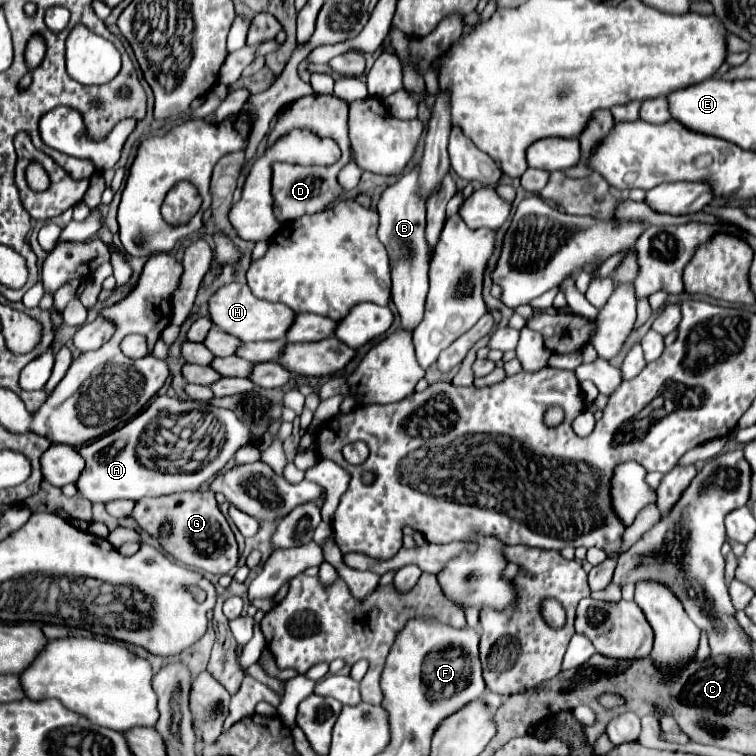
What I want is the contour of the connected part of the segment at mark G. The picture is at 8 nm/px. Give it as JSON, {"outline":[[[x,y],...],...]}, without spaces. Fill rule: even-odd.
{"outline":[[[207,489],[175,493],[175,495],[157,497],[157,499],[149,499],[149,497],[141,499],[137,501],[131,517],[137,521],[139,529],[145,531],[147,535],[155,535],[163,519],[169,519],[171,535],[163,539],[163,549],[169,555],[173,555],[177,561],[185,563],[187,567],[203,569],[215,575],[225,575],[239,561],[239,549],[237,549],[235,535],[215,501],[215,493]]]}

